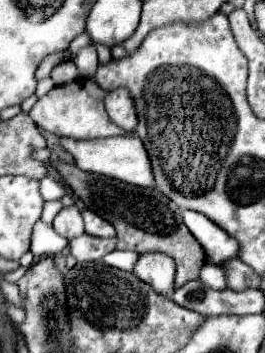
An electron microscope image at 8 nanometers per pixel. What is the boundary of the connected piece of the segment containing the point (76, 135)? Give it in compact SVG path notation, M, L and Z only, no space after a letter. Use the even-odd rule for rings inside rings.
M79 79L65 85L55 85L47 95L43 95L33 109L29 111L29 117L45 131L57 135L57 137L73 137L73 139L95 139L95 137L111 137L111 135L123 135L125 131L115 125L105 107L105 89L101 89L91 79ZM53 93L53 95L51 95Z

